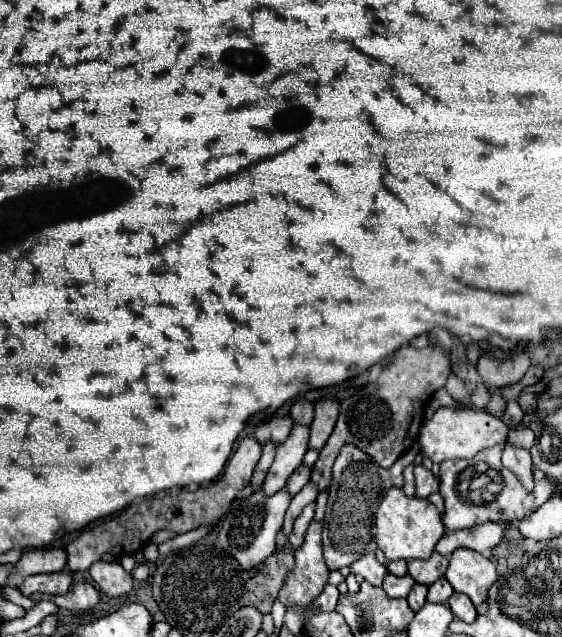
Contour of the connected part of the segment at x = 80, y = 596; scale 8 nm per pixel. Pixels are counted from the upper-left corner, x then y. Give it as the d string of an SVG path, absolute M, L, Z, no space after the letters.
M75 583L73 589L65 595L33 595L31 599L41 601L41 599L53 599L59 607L71 609L71 611L87 611L97 605L99 601L99 591L91 583Z

